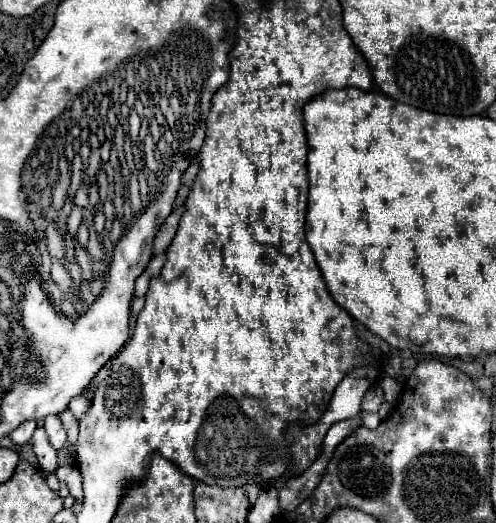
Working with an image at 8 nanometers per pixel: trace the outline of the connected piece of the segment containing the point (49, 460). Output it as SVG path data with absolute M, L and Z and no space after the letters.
M38 426L34 436L32 436L32 450L34 450L36 458L38 458L38 470L40 470L42 478L46 478L48 474L52 474L58 468L56 450L48 444L48 436L46 436L42 426Z

